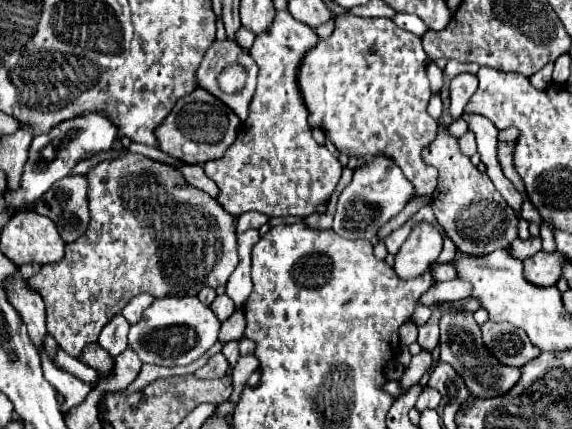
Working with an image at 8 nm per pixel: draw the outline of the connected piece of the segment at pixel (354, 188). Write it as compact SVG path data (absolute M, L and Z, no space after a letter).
M379 153L373 157L373 161L355 167L353 171L353 181L343 189L339 203L337 203L337 213L333 221L333 231L337 231L345 239L373 239L375 233L403 207L411 201L413 197L413 183L403 177L399 165L391 157L385 157Z

